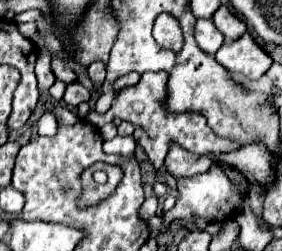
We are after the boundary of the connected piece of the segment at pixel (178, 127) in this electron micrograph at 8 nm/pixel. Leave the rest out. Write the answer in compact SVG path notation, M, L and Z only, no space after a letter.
M146 72L146 74L142 74L142 78L136 86L124 88L122 92L116 94L114 104L106 114L90 112L86 122L90 122L96 128L102 128L104 124L112 122L114 118L132 122L136 126L136 132L134 132L136 142L142 146L142 150L152 160L156 172L164 166L164 158L166 158L168 150L172 148L172 144L178 144L184 150L194 152L194 154L210 154L210 152L226 154L226 152L234 152L240 148L240 142L212 134L212 128L208 126L206 118L200 112L174 114L174 112L166 110L166 98L164 98L166 96L166 82L168 82L166 72Z

